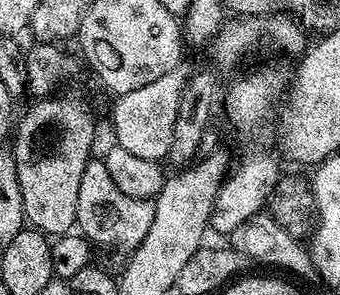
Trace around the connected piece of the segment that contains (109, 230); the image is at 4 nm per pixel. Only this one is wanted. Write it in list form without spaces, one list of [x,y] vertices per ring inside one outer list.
[[[97,156],[90,157],[79,183],[76,229],[98,247],[101,245],[109,250],[132,252],[141,243],[143,236],[147,236],[151,220],[155,220],[154,199],[132,198],[119,192],[115,180],[111,180],[111,172],[107,172],[104,160]]]

